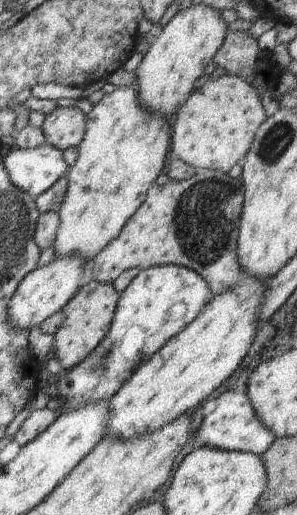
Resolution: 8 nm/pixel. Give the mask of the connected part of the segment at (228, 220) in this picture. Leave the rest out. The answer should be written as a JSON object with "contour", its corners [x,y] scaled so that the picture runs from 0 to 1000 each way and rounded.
{"contour":[[[660,330],[657,340],[626,350],[579,350],[556,359],[515,357],[458,414],[411,441],[407,452],[313,501],[313,544],[377,550],[428,522],[549,515],[616,515],[657,524],[697,548],[717,573],[771,565],[822,536],[798,507],[805,433],[818,402],[818,353],[778,346],[731,330]]]}

